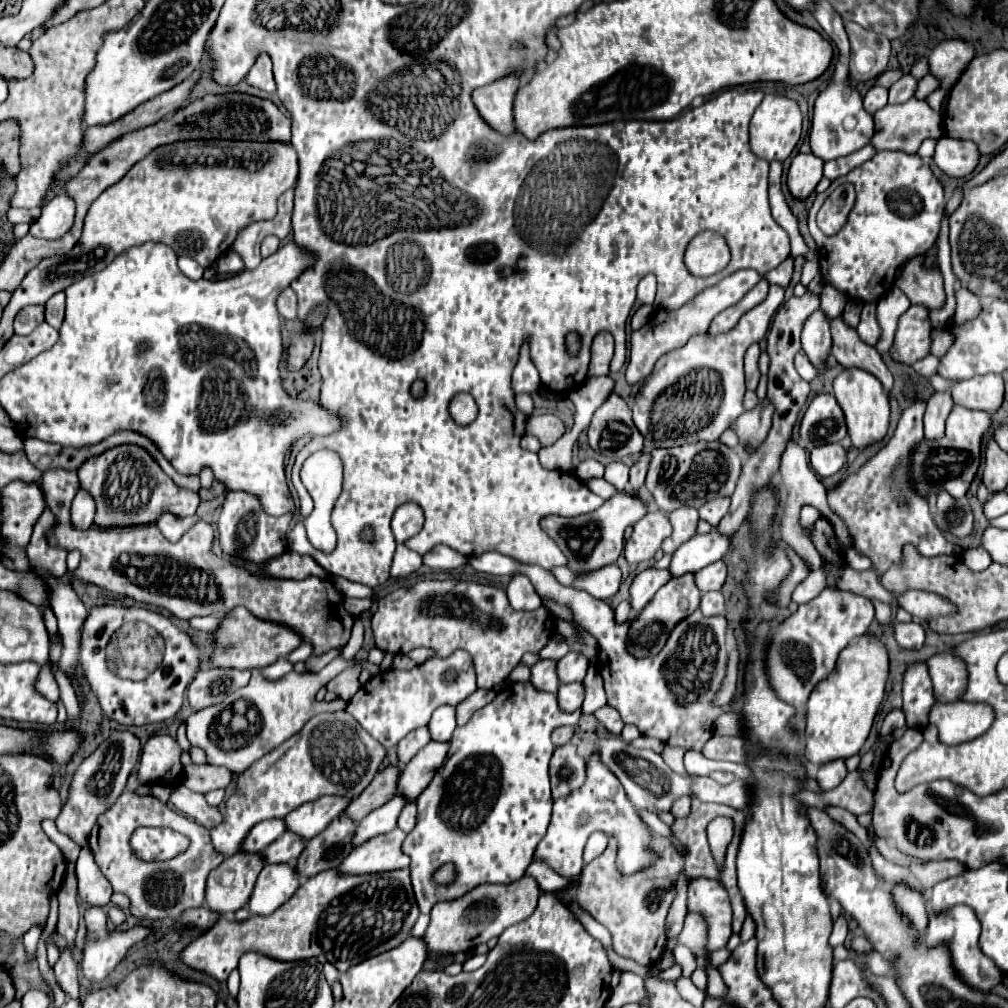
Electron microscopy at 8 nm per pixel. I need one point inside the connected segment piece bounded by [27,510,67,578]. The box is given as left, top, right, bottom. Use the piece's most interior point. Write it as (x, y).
(45, 559)

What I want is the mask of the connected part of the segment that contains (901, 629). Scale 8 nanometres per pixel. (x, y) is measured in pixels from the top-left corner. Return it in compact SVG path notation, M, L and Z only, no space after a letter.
M895 622L893 632L895 632L895 640L901 648L917 650L923 646L925 632L923 632L923 626L917 622Z

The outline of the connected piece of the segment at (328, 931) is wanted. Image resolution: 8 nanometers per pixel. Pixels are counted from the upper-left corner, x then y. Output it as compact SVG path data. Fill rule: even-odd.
M333 868L301 882L297 892L269 916L251 916L245 922L229 922L221 916L181 952L181 958L217 980L227 980L245 952L259 952L279 960L303 960L325 954L339 972L345 972L365 958L399 946L409 938L417 916L409 868L359 876L339 876Z

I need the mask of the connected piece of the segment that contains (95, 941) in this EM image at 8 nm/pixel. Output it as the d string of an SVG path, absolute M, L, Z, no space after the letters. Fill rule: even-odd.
M91 906L85 912L87 940L83 948L83 976L92 983L103 982L125 958L129 948L141 942L141 936L149 934L149 930L143 926L135 926L127 932L109 932L107 919L107 913L97 906Z

